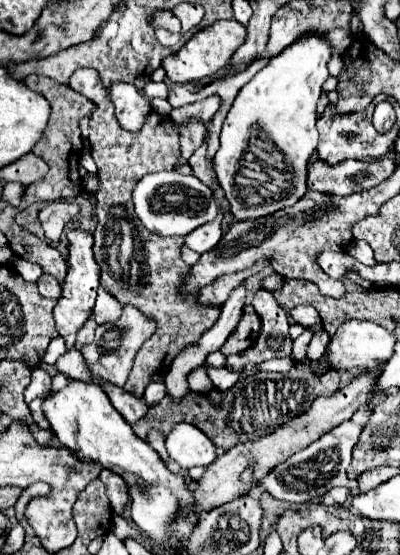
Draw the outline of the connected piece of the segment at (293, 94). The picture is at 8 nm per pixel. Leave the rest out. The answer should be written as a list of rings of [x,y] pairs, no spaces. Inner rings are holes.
[[[307,34],[301,40],[297,40],[293,46],[285,48],[283,54],[271,58],[269,64],[261,72],[257,72],[237,94],[223,122],[221,146],[213,158],[219,186],[223,188],[225,198],[229,200],[229,206],[231,206],[229,210],[235,220],[255,220],[255,218],[273,214],[281,208],[293,206],[307,192],[307,164],[319,140],[319,134],[315,128],[315,106],[317,106],[317,100],[321,98],[321,86],[329,76],[327,72],[329,58],[331,58],[331,48],[323,40],[323,36]],[[273,120],[277,120],[277,138],[275,138],[275,130],[269,128]],[[251,128],[257,128],[265,136],[271,136],[271,142],[285,156],[285,160],[293,162],[291,168],[293,168],[293,190],[295,192],[289,198],[269,200],[263,206],[245,206],[245,202],[239,200],[235,176],[241,168],[241,160],[249,146]]]

